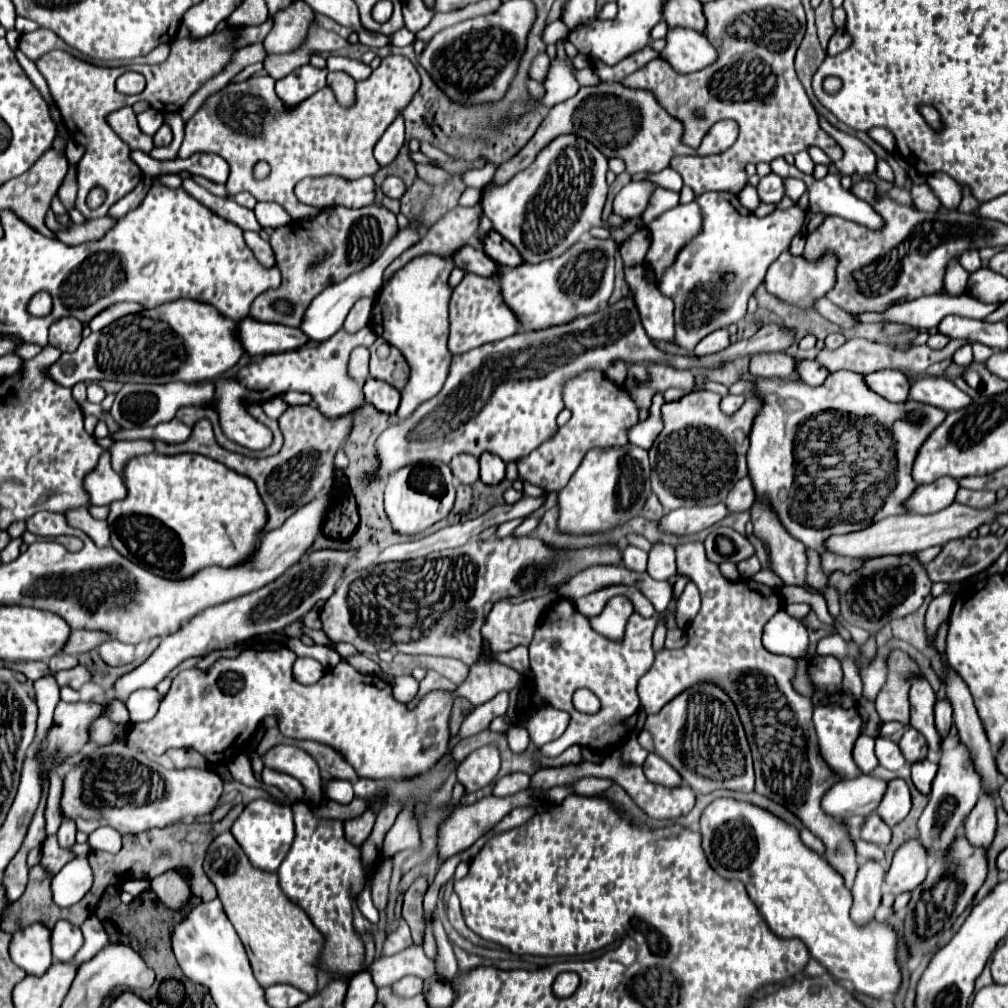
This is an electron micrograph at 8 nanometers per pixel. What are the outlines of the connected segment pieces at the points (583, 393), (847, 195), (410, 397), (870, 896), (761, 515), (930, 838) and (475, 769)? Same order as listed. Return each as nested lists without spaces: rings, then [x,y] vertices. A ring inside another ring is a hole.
[[[586,371],[578,379],[570,379],[564,387],[564,403],[572,411],[570,421],[558,429],[558,435],[552,441],[542,443],[542,447],[534,449],[526,459],[518,463],[520,477],[530,485],[542,487],[546,493],[564,487],[590,449],[626,445],[628,431],[640,421],[640,409],[628,391],[612,383],[608,377],[602,377],[600,371]]]
[[[776,157],[772,163],[770,163],[772,171],[782,175],[782,177],[795,177],[805,182],[809,194],[809,210],[813,213],[825,213],[827,215],[835,215],[857,222],[872,230],[880,230],[884,226],[884,220],[882,217],[865,201],[857,198],[848,190],[844,190],[840,183],[840,176],[827,174],[821,180],[816,180],[812,175],[806,175],[800,173],[794,165],[788,165],[784,161],[784,157]]]
[[[438,255],[418,257],[388,281],[373,304],[369,319],[372,330],[400,349],[410,365],[410,379],[402,389],[402,401],[398,407],[400,419],[410,417],[420,403],[434,397],[448,377],[452,361],[452,353],[448,349],[448,301],[452,293],[448,287],[448,275],[452,269],[454,263]]]
[[[868,859],[860,863],[852,887],[854,905],[850,911],[852,919],[858,925],[874,919],[874,911],[880,905],[880,897],[882,897],[882,881],[884,881],[884,867],[878,861]]]
[[[756,501],[752,505],[752,525],[754,537],[768,545],[772,569],[786,585],[806,583],[806,547],[796,541],[780,523],[766,501]]]
[[[958,743],[954,749],[942,751],[940,769],[934,777],[932,791],[928,797],[928,805],[926,805],[926,809],[918,821],[920,841],[932,857],[942,855],[942,851],[946,851],[946,847],[950,847],[950,843],[954,841],[954,835],[958,833],[958,827],[962,825],[964,817],[968,817],[974,803],[978,801],[980,791],[982,791],[980,775],[974,767],[974,761],[972,761],[968,747],[964,747],[964,743]]]
[[[480,747],[472,751],[456,769],[458,781],[466,787],[466,793],[478,791],[490,785],[500,769],[500,755],[496,747]]]

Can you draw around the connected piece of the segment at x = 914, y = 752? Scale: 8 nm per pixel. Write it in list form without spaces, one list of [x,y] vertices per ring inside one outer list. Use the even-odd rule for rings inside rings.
[[[908,729],[902,739],[900,739],[900,749],[902,749],[902,755],[906,759],[906,763],[918,763],[918,761],[924,761],[926,759],[926,753],[928,753],[928,743],[926,739],[916,731],[916,729]]]

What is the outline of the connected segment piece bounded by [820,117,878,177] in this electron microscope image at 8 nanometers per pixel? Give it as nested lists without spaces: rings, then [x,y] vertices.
[[[820,117],[820,125],[844,149],[844,157],[834,163],[842,175],[854,175],[854,173],[858,173],[860,177],[866,177],[866,175],[872,175],[876,171],[878,157],[874,155],[874,151],[868,145],[864,145],[860,139],[856,139],[852,135],[846,135],[846,133],[838,131],[824,117]]]

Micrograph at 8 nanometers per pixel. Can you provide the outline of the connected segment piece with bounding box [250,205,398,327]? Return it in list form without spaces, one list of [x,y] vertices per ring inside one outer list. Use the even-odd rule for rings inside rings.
[[[336,205],[314,219],[292,221],[284,227],[278,227],[270,235],[270,245],[276,253],[276,267],[282,273],[282,285],[278,289],[266,289],[264,293],[260,293],[250,307],[250,317],[262,323],[300,327],[308,305],[320,291],[368,267],[382,255],[396,233],[396,215],[378,205],[368,205],[362,209],[346,209]],[[276,299],[288,299],[296,307],[296,311],[288,317],[276,313],[274,309],[270,309],[270,303]]]

